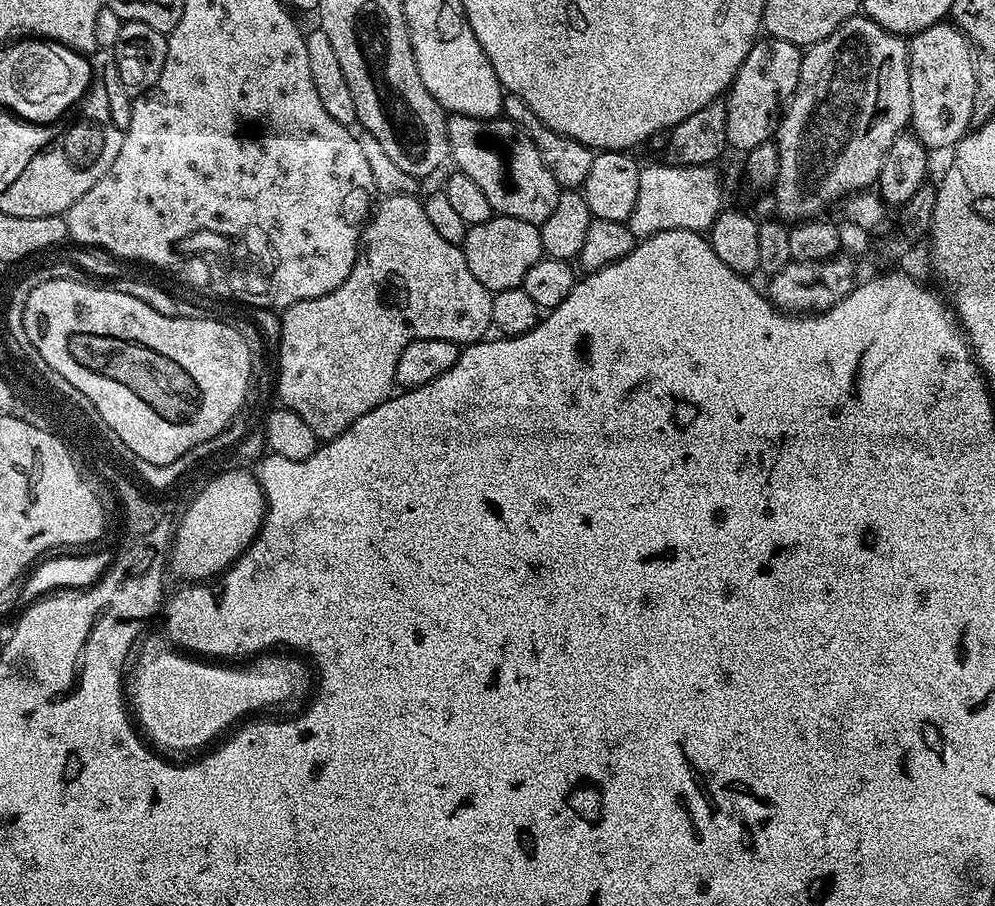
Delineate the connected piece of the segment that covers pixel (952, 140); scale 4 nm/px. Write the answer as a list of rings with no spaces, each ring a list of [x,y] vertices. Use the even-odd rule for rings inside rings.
[[[951,22],[931,24],[911,37],[908,44],[908,73],[912,107],[911,135],[920,139],[929,150],[951,149],[959,144],[974,120],[976,62],[968,37]]]

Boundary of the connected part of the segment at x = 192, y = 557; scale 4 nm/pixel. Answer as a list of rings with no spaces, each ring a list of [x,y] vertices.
[[[254,474],[224,476],[212,486],[212,492],[206,492],[196,502],[196,506],[192,506],[194,510],[186,512],[186,520],[182,524],[174,556],[178,572],[186,576],[208,574],[212,570],[218,570],[224,562],[232,565],[249,547],[263,524],[266,511],[263,489],[254,486],[257,480],[259,479]]]

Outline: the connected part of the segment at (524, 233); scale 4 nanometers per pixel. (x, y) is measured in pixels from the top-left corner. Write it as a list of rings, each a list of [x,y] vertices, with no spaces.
[[[493,215],[492,219],[469,227],[463,245],[464,257],[470,266],[470,274],[482,282],[488,291],[495,294],[502,290],[519,288],[523,285],[530,266],[534,266],[544,256],[540,229],[522,218]]]

